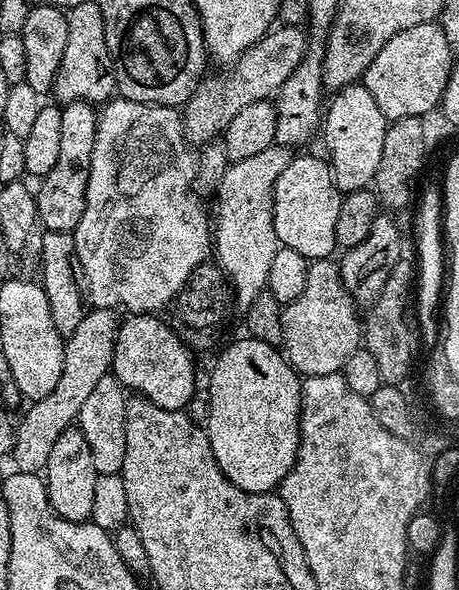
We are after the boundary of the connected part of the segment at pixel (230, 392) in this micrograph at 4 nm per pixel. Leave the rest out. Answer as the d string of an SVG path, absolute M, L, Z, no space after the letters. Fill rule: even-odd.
M252 338L244 339L227 345L225 349L222 347L216 353L217 361L209 376L207 431L215 462L219 462L222 474L232 484L248 492L273 492L291 470L299 450L302 377L274 345Z

